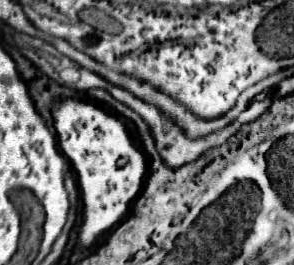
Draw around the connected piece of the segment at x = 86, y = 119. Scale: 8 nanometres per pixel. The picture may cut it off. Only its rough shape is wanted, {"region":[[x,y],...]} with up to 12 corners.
{"region":[[53,104],[83,212],[77,248],[115,226],[147,172],[125,124]]}

